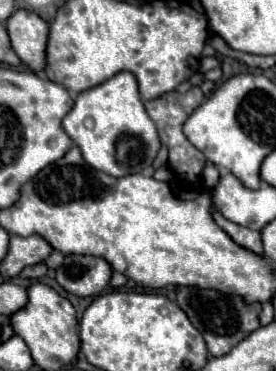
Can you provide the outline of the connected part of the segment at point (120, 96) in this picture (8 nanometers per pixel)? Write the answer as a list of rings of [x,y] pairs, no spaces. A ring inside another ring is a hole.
[[[120,71],[108,81],[82,91],[72,111],[62,121],[68,137],[80,147],[84,161],[112,177],[126,177],[132,173],[144,173],[152,167],[160,141],[158,131],[150,115],[146,115],[144,103],[138,93],[136,77],[130,71]],[[136,139],[136,141],[126,141]]]

